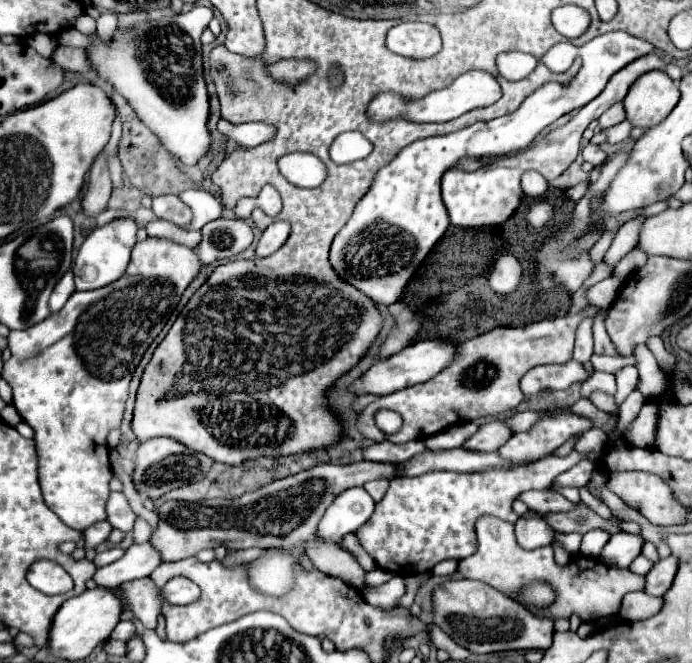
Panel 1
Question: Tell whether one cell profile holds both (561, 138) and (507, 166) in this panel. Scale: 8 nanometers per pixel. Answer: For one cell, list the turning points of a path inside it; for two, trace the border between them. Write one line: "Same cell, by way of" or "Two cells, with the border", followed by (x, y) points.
Same cell, by way of (535, 154)

